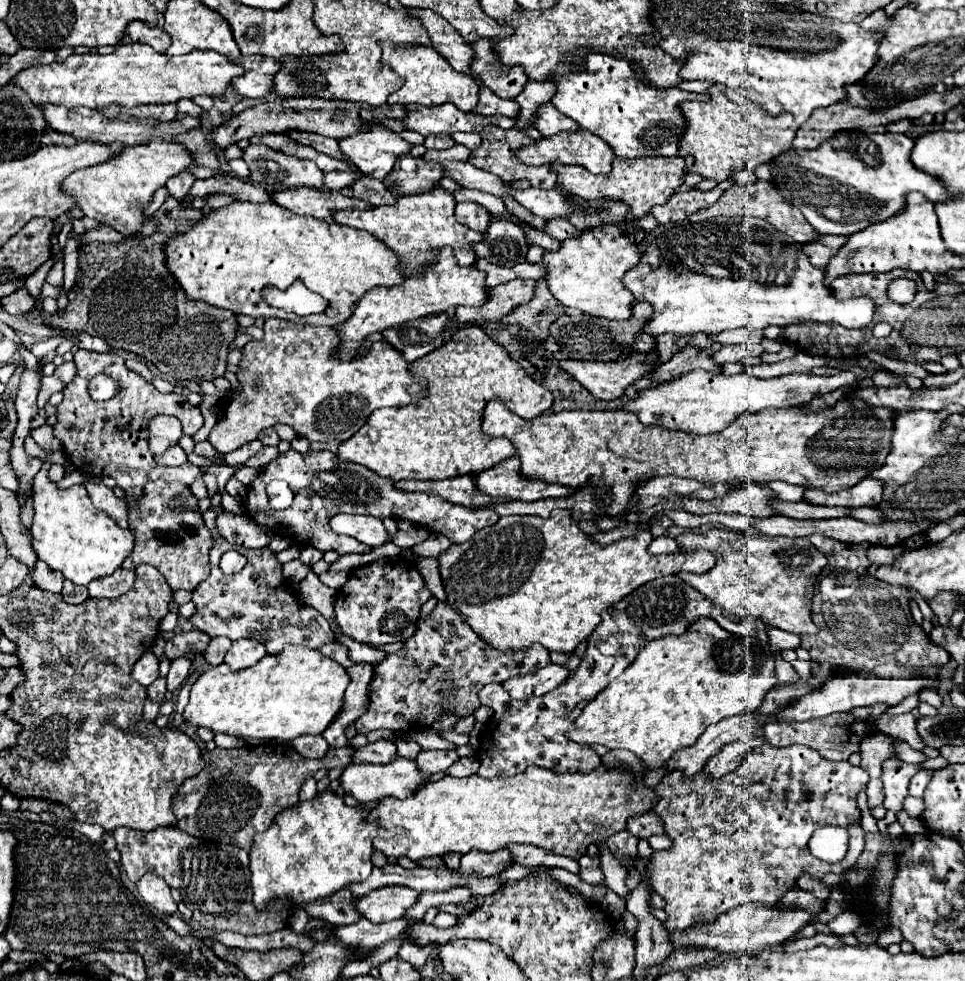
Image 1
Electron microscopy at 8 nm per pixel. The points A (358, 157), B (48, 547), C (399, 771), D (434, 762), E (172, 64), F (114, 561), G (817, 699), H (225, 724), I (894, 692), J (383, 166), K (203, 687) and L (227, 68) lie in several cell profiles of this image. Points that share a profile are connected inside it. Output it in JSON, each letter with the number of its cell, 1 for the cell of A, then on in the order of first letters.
{"A":1,"B":2,"C":3,"D":4,"E":5,"F":2,"G":6,"H":7,"I":6,"J":1,"K":7,"L":5}

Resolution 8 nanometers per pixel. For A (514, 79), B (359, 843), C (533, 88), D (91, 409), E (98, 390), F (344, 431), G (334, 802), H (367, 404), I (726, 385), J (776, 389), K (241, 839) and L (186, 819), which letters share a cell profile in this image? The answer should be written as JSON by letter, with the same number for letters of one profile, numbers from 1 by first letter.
{"A":1,"B":2,"C":3,"D":4,"E":5,"F":6,"G":2,"H":6,"I":7,"J":7,"K":8,"L":8}

